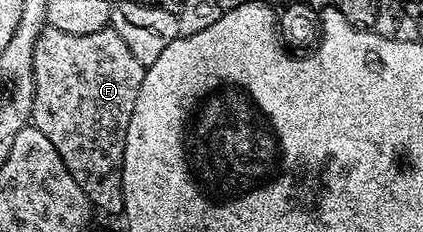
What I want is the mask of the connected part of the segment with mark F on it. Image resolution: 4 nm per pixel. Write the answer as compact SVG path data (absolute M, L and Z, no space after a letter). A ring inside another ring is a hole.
M51 25L44 29L37 34L33 49L31 125L55 144L55 152L63 156L63 164L75 176L75 184L85 193L90 207L120 215L125 209L121 169L127 128L146 67L131 56L131 48L112 28L89 36L71 36L71 32L59 32Z

